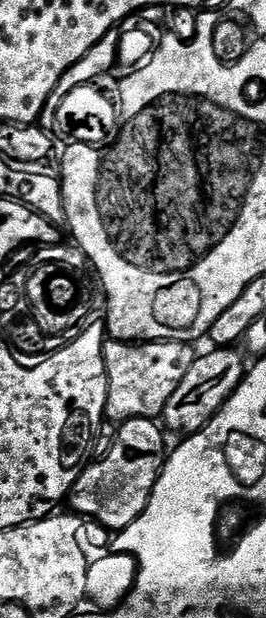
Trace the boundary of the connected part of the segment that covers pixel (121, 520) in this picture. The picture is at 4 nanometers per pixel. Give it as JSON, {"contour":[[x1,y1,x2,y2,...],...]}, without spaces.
{"contour":[[129,419,127,423,121,424,118,428,118,436,114,438,112,449,98,457,102,459,96,460,97,458,95,458,82,470,80,477,75,481,74,488,70,490,68,496,69,510,95,524,101,525,103,523,104,526,111,527,111,532,114,533,123,531,128,525,132,525,132,521,139,519,152,497,156,481,168,458,167,432,161,426,158,428,158,425,153,419]]}

